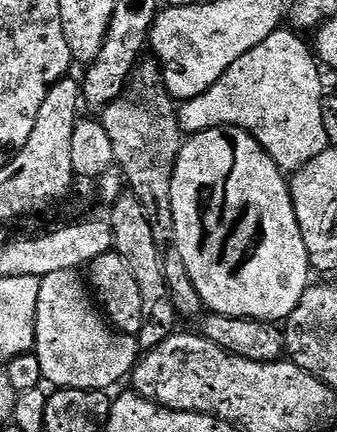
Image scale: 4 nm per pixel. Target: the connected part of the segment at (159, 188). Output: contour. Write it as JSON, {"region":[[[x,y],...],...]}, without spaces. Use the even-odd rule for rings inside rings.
{"region":[[[163,89],[144,90],[137,98],[125,96],[104,107],[102,121],[110,142],[114,144],[116,165],[124,173],[127,189],[142,204],[146,212],[146,220],[150,220],[150,229],[162,256],[162,273],[166,275],[166,288],[170,288],[170,300],[174,300],[174,308],[181,319],[192,318],[195,314],[203,315],[206,307],[202,296],[198,296],[198,288],[194,288],[194,280],[190,280],[190,272],[186,272],[186,264],[182,260],[182,252],[178,252],[178,232],[174,232],[174,204],[172,203],[172,173],[176,167],[176,157],[180,154],[182,131],[177,107],[173,99]]]}

